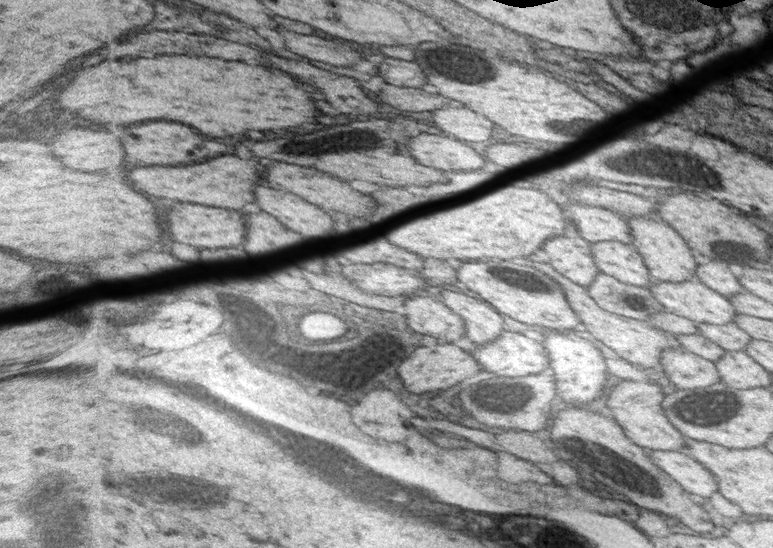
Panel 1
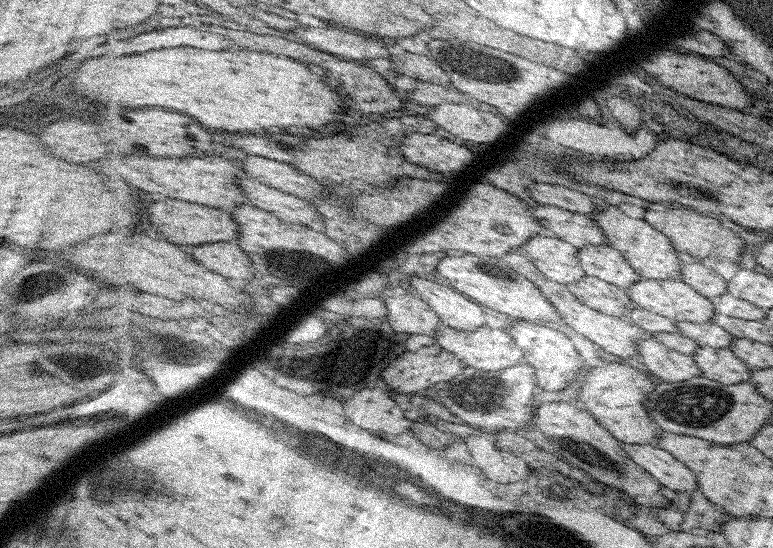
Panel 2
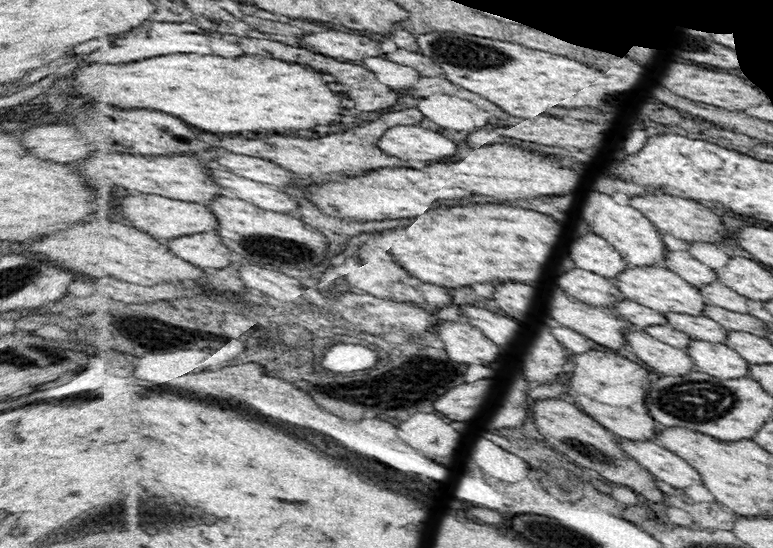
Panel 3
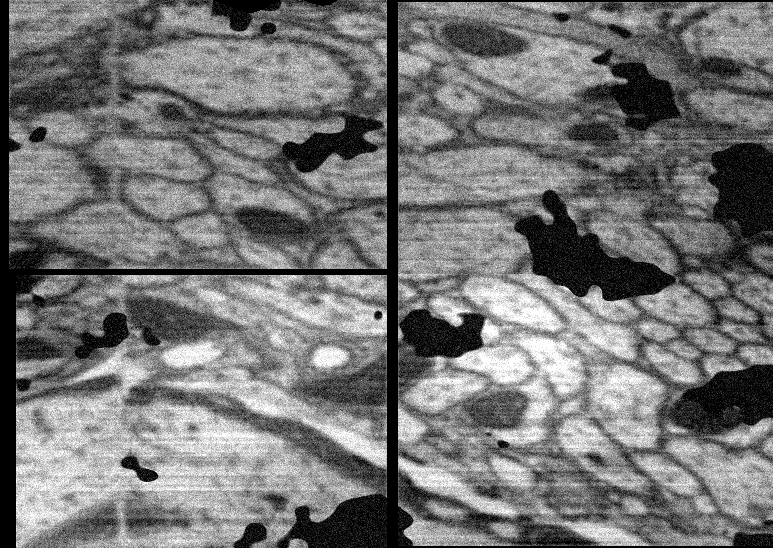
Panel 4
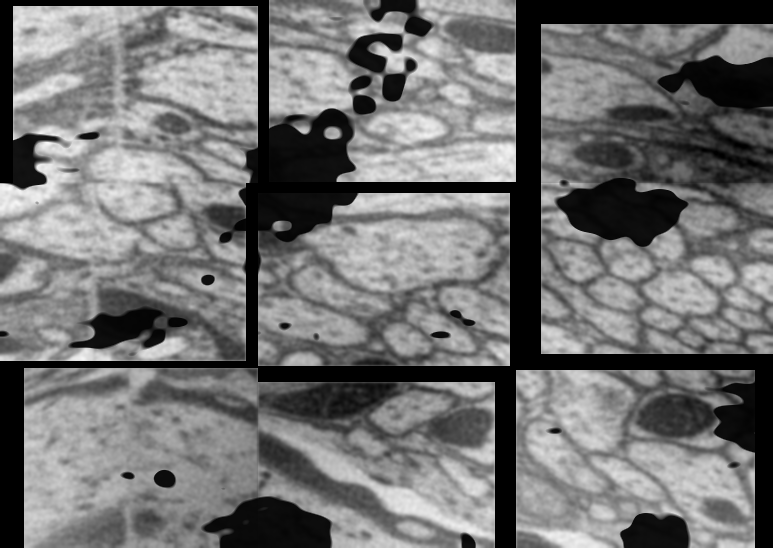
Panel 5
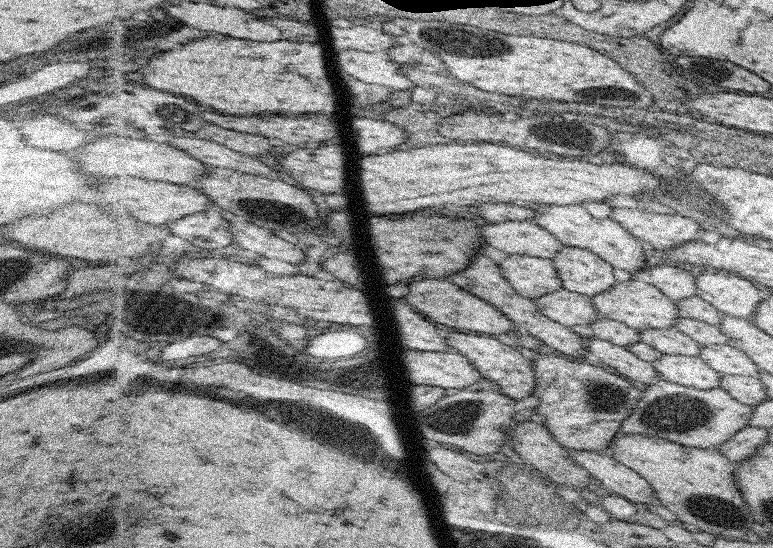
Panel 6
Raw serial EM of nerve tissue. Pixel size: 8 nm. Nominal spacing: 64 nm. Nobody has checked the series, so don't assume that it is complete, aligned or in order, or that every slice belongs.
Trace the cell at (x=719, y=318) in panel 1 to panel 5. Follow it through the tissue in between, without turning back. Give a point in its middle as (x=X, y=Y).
(x=678, y=291)

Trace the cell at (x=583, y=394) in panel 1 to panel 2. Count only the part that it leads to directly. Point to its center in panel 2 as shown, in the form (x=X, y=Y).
(x=549, y=351)

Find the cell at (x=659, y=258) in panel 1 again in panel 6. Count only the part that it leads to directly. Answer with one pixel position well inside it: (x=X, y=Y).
(x=573, y=224)

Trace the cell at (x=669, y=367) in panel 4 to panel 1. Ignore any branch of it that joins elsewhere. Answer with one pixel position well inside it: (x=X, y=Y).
(x=685, y=370)

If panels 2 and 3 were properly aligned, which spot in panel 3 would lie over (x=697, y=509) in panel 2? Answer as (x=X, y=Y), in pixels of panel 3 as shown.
(x=708, y=509)

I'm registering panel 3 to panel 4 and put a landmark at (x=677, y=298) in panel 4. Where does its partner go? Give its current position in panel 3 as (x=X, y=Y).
(x=651, y=281)

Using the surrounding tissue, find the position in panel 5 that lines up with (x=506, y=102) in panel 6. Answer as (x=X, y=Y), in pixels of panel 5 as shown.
(x=548, y=122)

